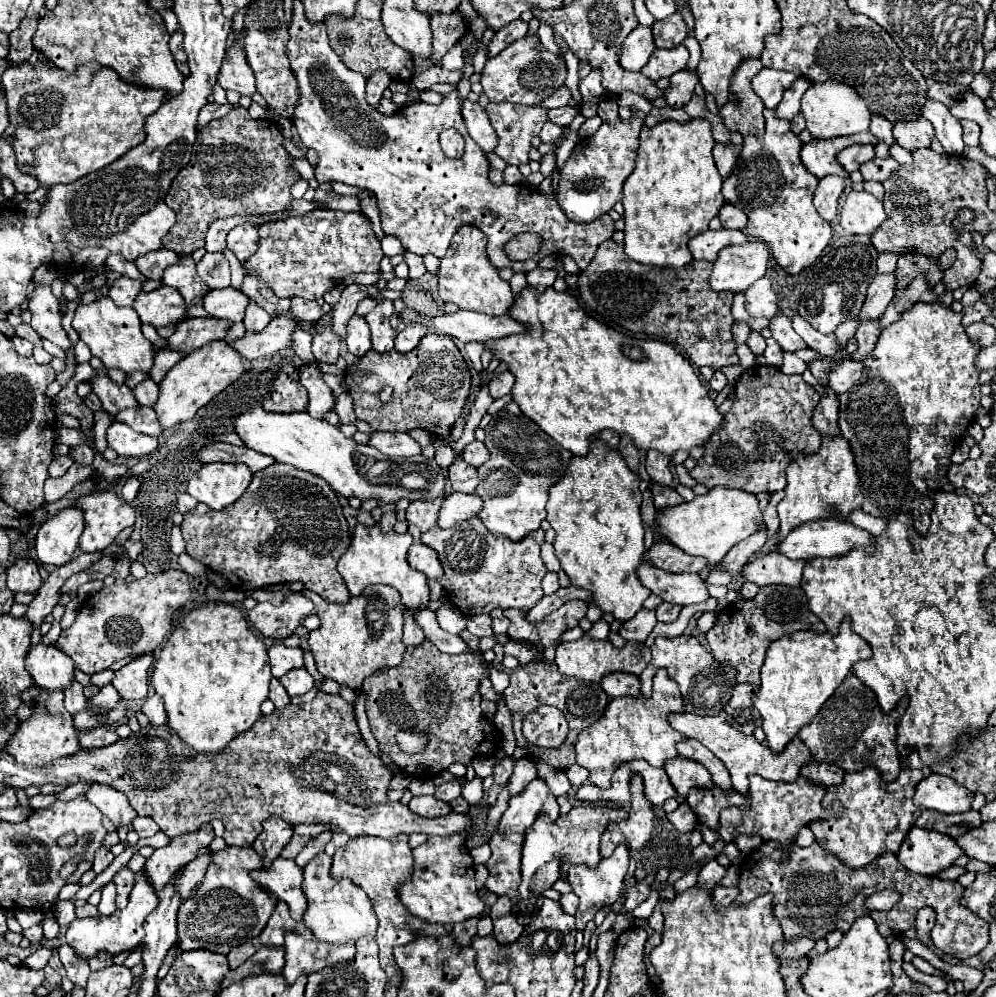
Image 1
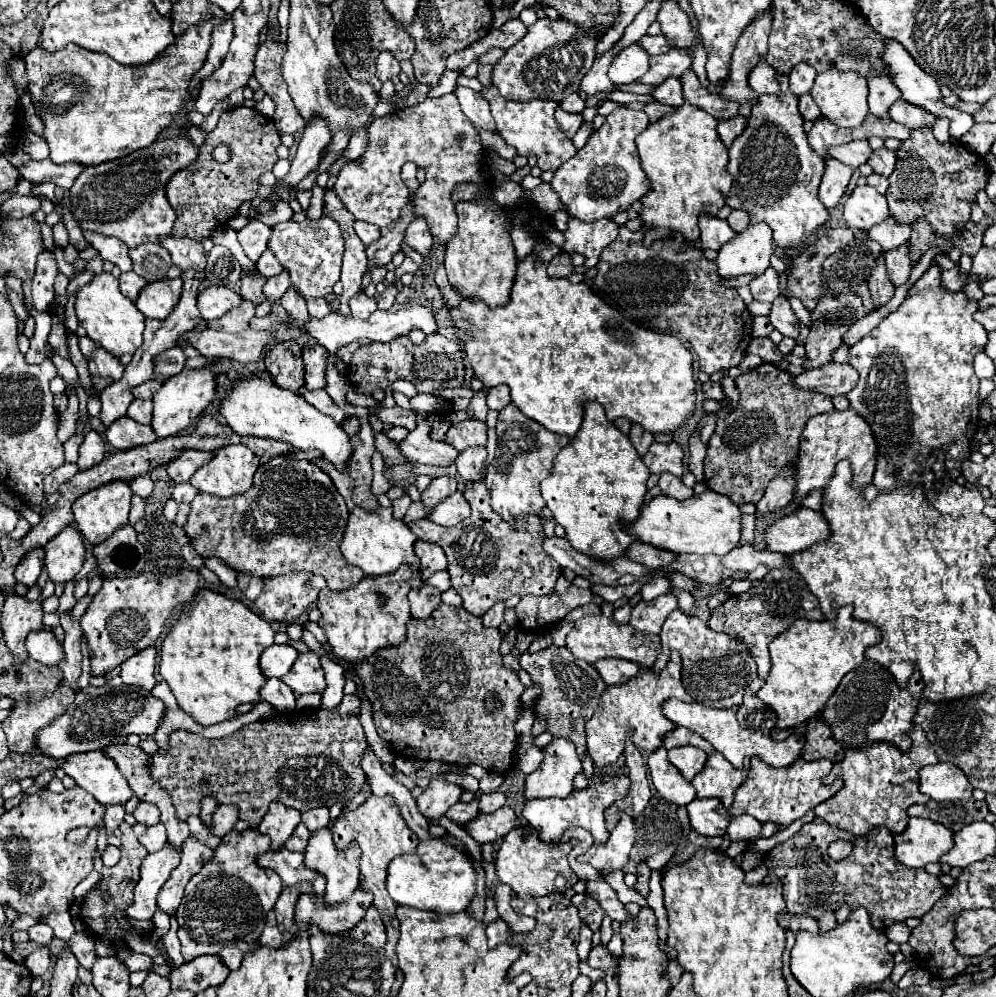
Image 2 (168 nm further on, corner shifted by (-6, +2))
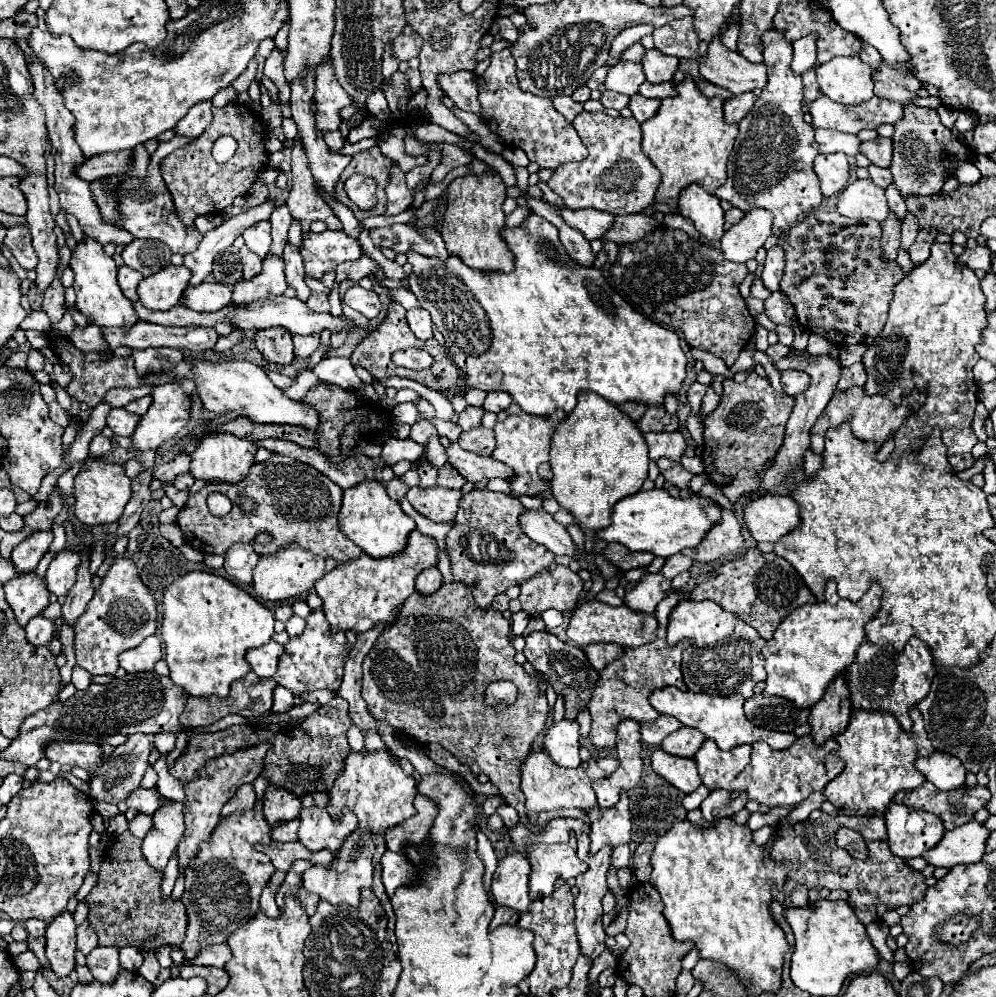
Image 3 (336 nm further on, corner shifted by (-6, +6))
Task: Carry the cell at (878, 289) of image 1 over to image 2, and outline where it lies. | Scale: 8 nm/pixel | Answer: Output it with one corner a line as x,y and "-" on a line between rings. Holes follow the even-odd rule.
900,245
894,251
888,251
884,259
886,259
886,269
888,269
888,277
892,285
900,287
902,283
906,283
912,269
912,263
908,257
908,245

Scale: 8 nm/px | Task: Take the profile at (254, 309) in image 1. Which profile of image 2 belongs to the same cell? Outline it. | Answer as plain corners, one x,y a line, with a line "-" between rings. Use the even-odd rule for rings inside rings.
262,275
256,277
242,277
242,285
240,285
240,295
242,299
248,299
254,305
260,305
266,301
266,295
262,293
266,279

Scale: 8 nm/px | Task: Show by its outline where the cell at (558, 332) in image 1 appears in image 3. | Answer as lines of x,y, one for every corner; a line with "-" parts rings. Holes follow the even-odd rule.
528,215
520,227
504,227
502,237
504,237
502,241
514,253
514,269
512,269
512,273
498,273
498,271
484,273
480,269
468,267
456,255
450,255
446,261
442,261
442,259
436,259
436,257
424,257
424,255
414,253
414,251
406,253
408,263
412,265
412,275
408,279
410,291
416,295
420,307
430,311
432,323
444,335
444,341
446,341
446,347
450,351
452,363
462,371
462,375
466,377
466,385
468,387
476,387
476,389
482,389
482,391
506,391
506,393
510,393
514,403
518,403
530,415
550,415
556,409
564,409
566,413
570,413
574,409
574,405
576,405
578,393
584,391
584,389
600,393
604,399
608,399
614,405
620,405
620,403
626,403
626,401
640,401
640,403
646,403
646,405
664,403
664,395
666,393
678,393
680,391
682,381
686,377
686,357
682,353
678,335
674,331
668,331
662,325
646,319
636,309
632,309
606,283
606,277
604,277
604,273
600,269
584,267
584,265
578,265
576,261
572,261
568,257
564,245
558,239
558,229
552,223
548,223
546,219
540,219
538,215

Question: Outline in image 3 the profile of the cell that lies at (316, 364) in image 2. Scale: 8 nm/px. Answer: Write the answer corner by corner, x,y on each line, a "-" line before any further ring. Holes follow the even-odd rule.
292,335
292,341
294,341
294,355
306,359
308,355
312,355
318,349
320,335
308,335
308,337
304,337
304,335

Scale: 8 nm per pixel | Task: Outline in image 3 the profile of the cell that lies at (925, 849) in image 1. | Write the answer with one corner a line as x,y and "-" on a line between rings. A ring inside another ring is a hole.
898,803
888,805
884,811
884,821
888,829
890,851
902,859
920,857
924,851
936,847
944,835
940,817

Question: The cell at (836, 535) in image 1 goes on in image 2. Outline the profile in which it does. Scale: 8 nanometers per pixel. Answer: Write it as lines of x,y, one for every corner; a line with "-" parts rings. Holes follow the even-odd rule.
798,507
766,529
766,543
770,551
792,555
810,549
814,543
828,541
830,535
830,525
822,513

